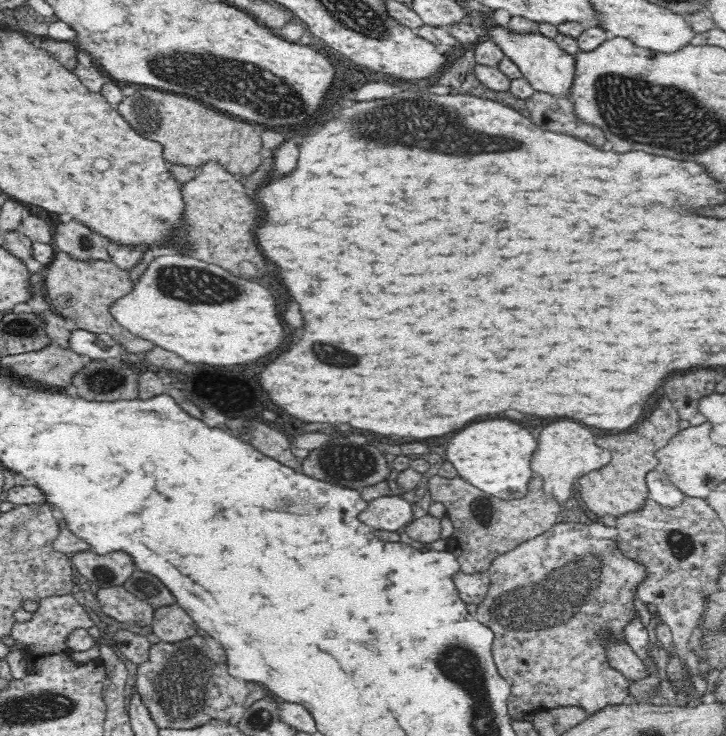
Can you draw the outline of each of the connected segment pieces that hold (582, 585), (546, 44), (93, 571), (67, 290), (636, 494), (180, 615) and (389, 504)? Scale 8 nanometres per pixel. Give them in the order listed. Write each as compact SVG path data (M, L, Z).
M557 523L543 535L527 540L519 544L516 548L497 556L489 566L487 573L490 577L489 591L486 598L478 604L478 610L475 618L484 625L487 625L495 633L495 640L492 646L493 659L497 664L499 674L505 679L505 682L511 686L511 695L508 699L509 714L513 717L519 717L523 714L535 713L547 709L558 707L580 707L589 715L602 710L610 705L629 704L633 702L630 696L629 681L620 673L612 668L606 658L606 640L602 640L602 630L606 629L612 633L612 638L626 640L626 626L636 618L640 619L632 602L637 586L648 578L647 568L641 562L630 559L621 551L617 539L606 535L602 538L595 538L588 531L590 527L586 523Z
M488 23L486 30L488 34L486 39L495 41L504 51L505 56L519 66L523 77L536 91L547 92L554 96L556 94L571 94L577 71L577 59L572 53L561 49L554 39L544 36L540 32L518 35L518 33L508 31L506 27L492 23Z
M92 550L84 551L75 553L71 563L94 589L123 585L136 570L134 560L124 552L100 555Z
M55 251L54 258L53 262L43 270L45 275L43 292L48 293L48 300L58 314L75 320L78 329L96 334L109 334L127 353L148 352L156 347L156 344L149 340L124 329L112 316L112 306L123 296L129 295L135 287L130 272L120 269L111 261L80 262L64 252Z
M660 398L656 400L656 408L652 408L652 412L634 430L628 430L616 436L596 438L596 444L612 452L611 461L599 471L592 471L581 476L577 487L580 498L598 518L606 514L614 518L635 514L635 512L642 511L644 505L647 504L650 493L646 476L652 469L656 469L659 463L655 452L679 433L678 420L680 418L676 410L674 410L674 424L662 424L666 420L668 410L672 410L670 402L666 398Z
M180 606L160 607L153 612L153 621L150 623L152 633L160 641L168 644L182 642L197 636L196 622L180 608Z
M395 494L375 498L367 502L366 510L360 514L360 520L372 530L396 532L414 520L410 503Z

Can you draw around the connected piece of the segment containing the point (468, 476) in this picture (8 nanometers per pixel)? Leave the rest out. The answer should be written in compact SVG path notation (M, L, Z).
M486 420L470 424L452 436L446 455L460 477L482 492L511 501L527 495L528 480L532 478L530 458L536 446L536 438L526 428L520 428L510 420Z

